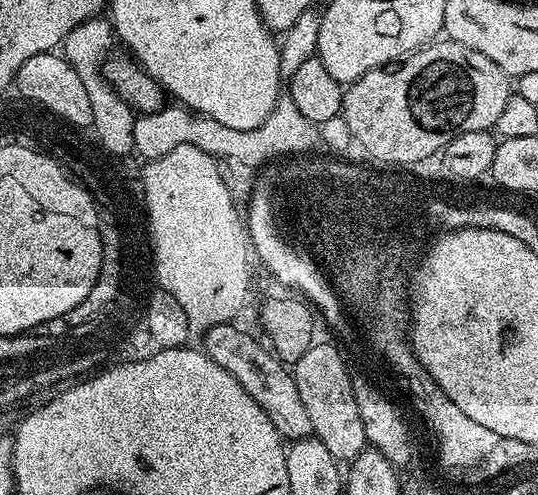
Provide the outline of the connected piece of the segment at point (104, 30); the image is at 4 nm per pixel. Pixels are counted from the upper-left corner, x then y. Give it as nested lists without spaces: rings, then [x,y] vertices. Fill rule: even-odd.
[[[103,16],[93,17],[85,23],[81,23],[68,35],[61,46],[63,55],[72,65],[83,87],[87,91],[87,98],[91,101],[92,122],[90,124],[94,137],[114,152],[134,153],[134,124],[136,115],[125,100],[118,98],[113,87],[105,81],[104,62],[108,59],[113,44],[115,45],[115,33],[112,23]]]

